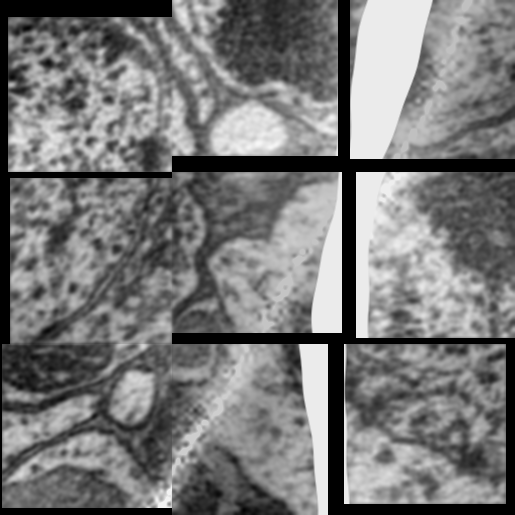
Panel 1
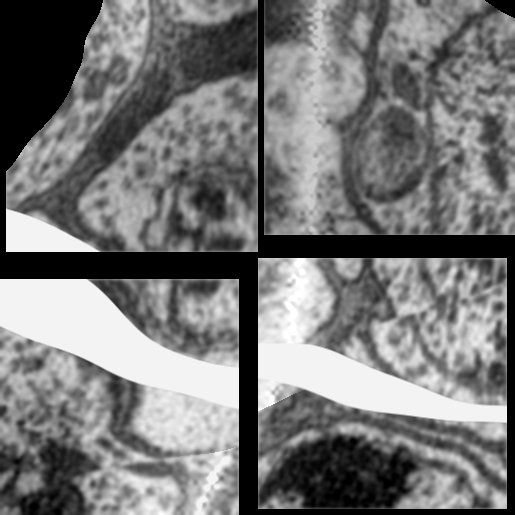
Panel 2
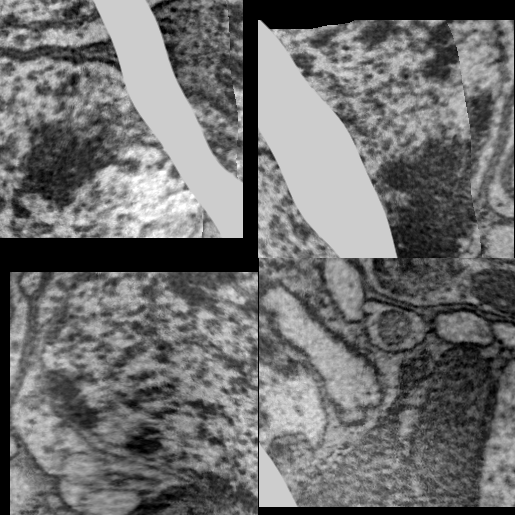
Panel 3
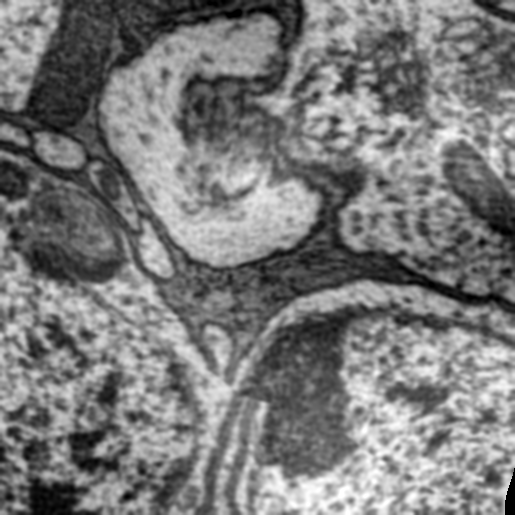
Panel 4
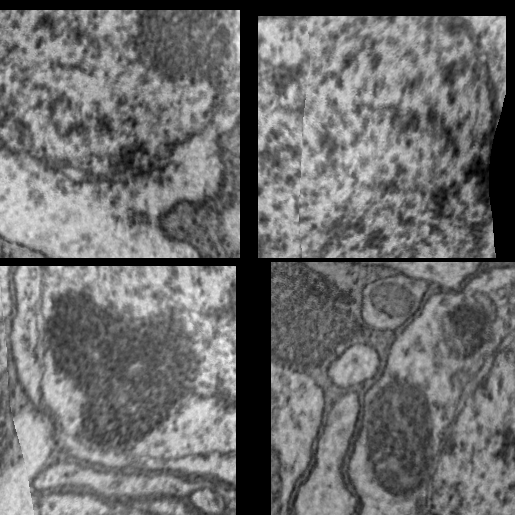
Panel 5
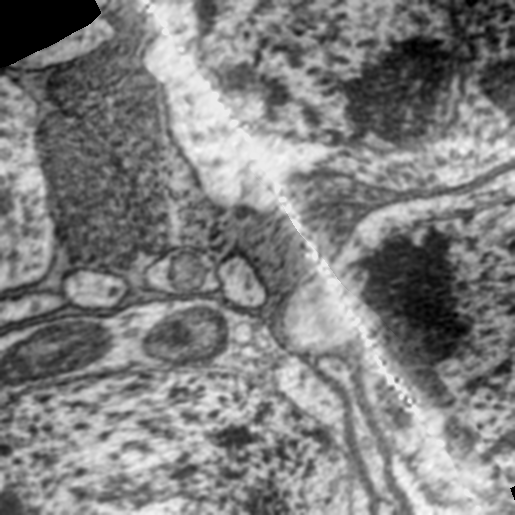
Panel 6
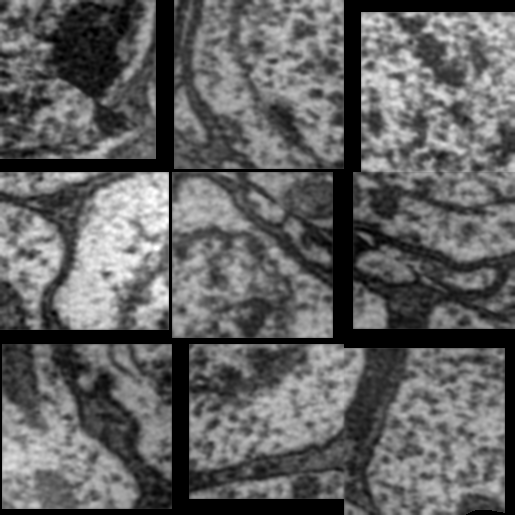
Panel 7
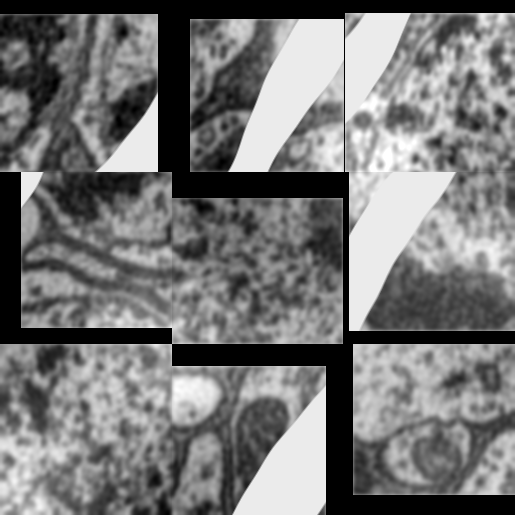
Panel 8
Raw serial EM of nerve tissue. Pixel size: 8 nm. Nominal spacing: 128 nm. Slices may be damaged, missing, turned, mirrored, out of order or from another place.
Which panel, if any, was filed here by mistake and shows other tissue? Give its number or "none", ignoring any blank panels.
none

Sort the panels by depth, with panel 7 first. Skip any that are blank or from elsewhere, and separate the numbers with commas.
7, 2, 4, 3, 6, 5, 1, 8

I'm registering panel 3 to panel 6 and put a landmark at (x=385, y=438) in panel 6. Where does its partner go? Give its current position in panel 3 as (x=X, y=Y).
(x=504, y=103)

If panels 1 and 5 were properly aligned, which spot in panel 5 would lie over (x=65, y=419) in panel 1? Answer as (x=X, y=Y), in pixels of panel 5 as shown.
(x=331, y=432)

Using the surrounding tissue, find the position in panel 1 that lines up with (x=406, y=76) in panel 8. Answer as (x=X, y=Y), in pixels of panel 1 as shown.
(x=104, y=274)

